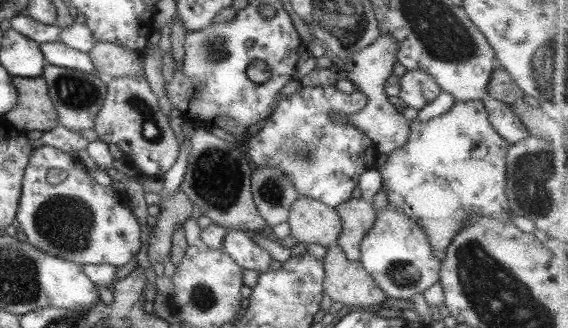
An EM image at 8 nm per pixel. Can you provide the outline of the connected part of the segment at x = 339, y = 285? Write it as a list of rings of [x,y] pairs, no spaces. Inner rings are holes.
[[[339,245],[328,246],[322,262],[324,293],[333,302],[369,307],[386,301],[386,294],[366,272],[364,265],[347,259]]]

